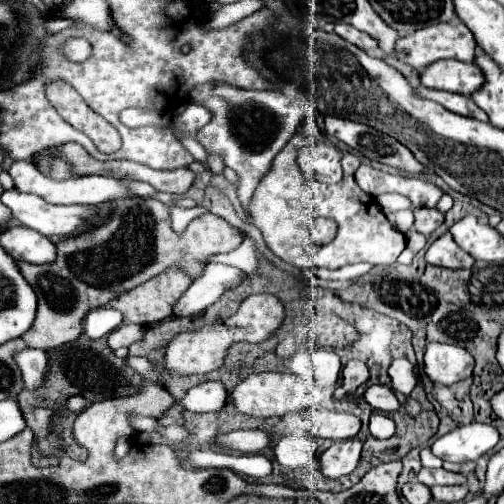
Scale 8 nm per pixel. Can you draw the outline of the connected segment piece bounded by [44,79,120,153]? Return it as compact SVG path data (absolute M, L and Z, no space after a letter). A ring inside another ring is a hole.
M58 79L48 81L48 83L44 87L46 97L66 123L70 123L78 131L86 133L94 141L98 151L102 151L102 153L114 153L120 149L118 131L110 123L106 123L106 119L98 117L98 113L94 113L88 107L82 101L82 97L72 89L72 85L68 85L66 81L58 81ZM50 85L56 85L62 91L50 91Z

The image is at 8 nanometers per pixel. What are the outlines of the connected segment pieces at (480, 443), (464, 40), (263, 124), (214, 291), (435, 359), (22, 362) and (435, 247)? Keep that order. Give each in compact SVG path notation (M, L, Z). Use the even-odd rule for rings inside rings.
M470 423L460 425L454 431L432 443L432 451L442 461L466 463L476 461L484 453L492 451L500 441L500 433L490 423Z
M438 23L428 25L426 29L418 29L414 33L406 33L396 41L396 59L414 67L422 69L438 59L458 59L458 61L474 61L476 43L474 35L462 23Z
M206 83L198 85L190 93L190 101L204 105L212 111L210 123L194 133L194 139L208 151L222 157L224 165L234 169L240 177L238 185L238 199L242 209L248 207L252 193L256 191L262 177L270 171L272 159L276 153L288 143L288 139L298 131L302 125L302 109L294 99L288 99L276 91L248 91L238 89L232 85L218 85Z
M208 263L202 277L198 277L174 305L174 315L190 317L208 309L222 297L224 291L240 285L242 279L244 273L238 267Z
M430 343L424 355L424 371L434 383L452 385L468 379L474 369L474 357L462 347L448 343Z
M26 347L24 351L16 353L16 363L20 365L20 371L22 371L22 377L24 377L28 391L36 391L38 387L42 387L46 373L48 373L46 351Z
M444 233L430 245L430 249L426 251L426 261L444 269L470 269L474 265L474 259L458 249L450 233Z

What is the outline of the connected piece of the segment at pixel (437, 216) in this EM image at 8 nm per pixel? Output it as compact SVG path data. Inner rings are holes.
M416 209L414 217L414 229L426 237L430 237L444 223L444 215L438 209Z

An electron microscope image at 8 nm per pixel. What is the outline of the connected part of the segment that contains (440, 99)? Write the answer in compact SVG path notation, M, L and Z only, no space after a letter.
M416 87L414 91L416 91L418 97L436 101L436 103L444 105L446 109L450 109L452 113L458 113L458 115L464 115L464 117L474 117L474 119L480 119L480 121L488 121L486 113L468 95L450 93L450 91L436 91L436 89L426 89L426 87Z

